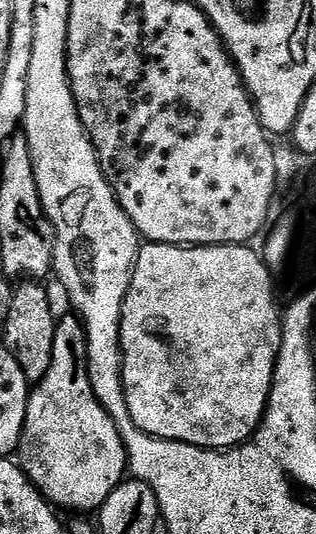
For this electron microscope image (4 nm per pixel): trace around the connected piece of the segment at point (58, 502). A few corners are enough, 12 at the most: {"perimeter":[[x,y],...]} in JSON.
{"perimeter":[[60,317],[19,463],[50,504],[96,513],[125,443],[91,390],[87,334]]}

